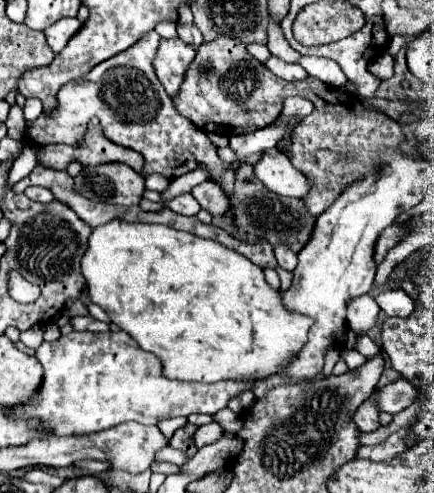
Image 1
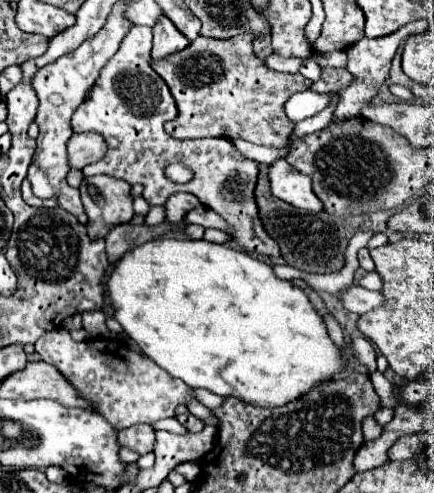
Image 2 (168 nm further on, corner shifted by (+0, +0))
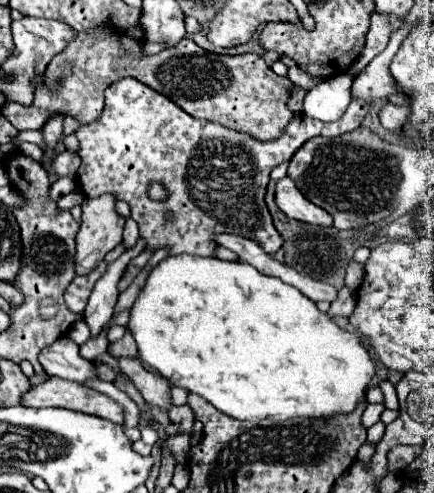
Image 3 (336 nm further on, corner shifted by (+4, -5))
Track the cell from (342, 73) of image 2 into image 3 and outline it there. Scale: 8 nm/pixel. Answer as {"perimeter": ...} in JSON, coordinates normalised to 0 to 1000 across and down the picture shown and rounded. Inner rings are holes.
{"perimeter":[[[668,136],[668,140],[664,140],[664,156],[668,156],[687,176],[700,176],[700,181],[719,181],[719,176],[728,176],[733,168],[751,164],[747,156],[719,156],[714,148],[700,148],[691,136]]]}

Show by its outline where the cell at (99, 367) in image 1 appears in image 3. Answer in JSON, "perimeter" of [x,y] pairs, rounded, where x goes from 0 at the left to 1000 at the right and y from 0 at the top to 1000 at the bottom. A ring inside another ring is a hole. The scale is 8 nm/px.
{"perimeter":[[[143,684],[129,688],[120,700],[101,704],[88,720],[88,732],[111,761],[129,761],[157,773],[198,777],[207,769],[226,769],[221,740],[194,728],[180,708],[184,704],[166,688]]]}

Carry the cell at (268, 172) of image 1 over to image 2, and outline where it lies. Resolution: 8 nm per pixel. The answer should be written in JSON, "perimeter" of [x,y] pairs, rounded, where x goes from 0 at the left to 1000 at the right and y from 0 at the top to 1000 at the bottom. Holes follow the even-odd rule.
{"perimeter":[[[641,325],[622,337],[622,385],[636,402],[664,410],[677,422],[737,430],[747,418],[719,389],[719,369],[687,345],[677,345],[659,325]]]}

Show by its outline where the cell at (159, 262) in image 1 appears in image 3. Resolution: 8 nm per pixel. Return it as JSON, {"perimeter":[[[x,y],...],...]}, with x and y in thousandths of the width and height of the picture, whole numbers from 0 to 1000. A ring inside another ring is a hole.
{"perimeter":[[[433,513],[382,521],[341,554],[336,574],[323,586],[323,598],[313,602],[313,615],[300,627],[295,667],[318,700],[323,732],[359,748],[369,761],[378,761],[401,785],[433,789],[438,797],[452,797],[475,813],[484,813],[512,838],[581,858],[594,858],[604,850],[641,854],[641,850],[677,850],[677,846],[756,846],[770,838],[811,834],[825,822],[825,809],[843,801],[843,789],[862,761],[862,732],[853,728],[848,712],[834,704],[820,675],[802,675],[783,667],[751,635],[737,635],[728,627],[724,611],[696,598],[682,582],[645,570],[641,562],[613,562],[599,550],[590,550],[581,538],[558,529],[512,529],[502,521],[447,521]]]}

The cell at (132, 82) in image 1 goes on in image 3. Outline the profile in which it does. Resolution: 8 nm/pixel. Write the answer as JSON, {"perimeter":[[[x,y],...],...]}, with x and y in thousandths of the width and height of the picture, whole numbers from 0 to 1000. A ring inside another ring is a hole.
{"perimeter":[[[286,156],[286,160],[267,164],[267,168],[258,168],[258,172],[240,185],[240,193],[244,193],[244,205],[240,205],[240,225],[235,225],[235,233],[230,233],[221,245],[198,249],[194,258],[184,258],[184,262],[171,270],[171,274],[180,278],[180,286],[184,286],[187,335],[184,343],[180,343],[180,367],[184,367],[184,379],[189,379],[194,396],[198,396],[198,400],[226,400],[226,396],[235,396],[235,391],[258,391],[267,404],[290,408],[290,412],[300,416],[300,424],[304,424],[304,444],[323,456],[323,477],[336,485],[336,501],[341,501],[341,505],[392,501],[392,517],[438,513],[438,517],[475,517],[475,521],[488,521],[488,517],[493,517],[493,485],[488,485],[488,481],[493,481],[493,473],[512,473],[512,469],[539,473],[539,477],[558,477],[558,481],[571,481],[571,485],[590,489],[613,513],[622,513],[622,517],[636,513],[636,509],[650,501],[650,481],[645,481],[641,469],[631,465],[627,444],[622,444],[622,432],[618,432],[618,420],[613,420],[613,412],[608,412],[608,387],[613,387],[613,375],[618,375],[622,343],[636,339],[636,335],[650,331],[650,327],[664,327],[664,323],[673,318],[673,310],[677,310],[696,290],[705,290],[705,286],[719,282],[719,278],[774,278],[774,274],[788,274],[788,270],[797,270],[797,266],[820,262],[820,258],[834,249],[834,241],[839,241],[839,233],[848,229],[848,221],[857,217],[853,205],[839,205],[839,201],[829,201],[829,197],[811,197],[811,205],[806,205],[797,229],[793,229],[779,245],[770,245],[770,249],[742,249],[742,245],[728,245],[728,241],[714,241],[714,237],[700,237],[700,233],[682,233],[682,237],[668,245],[668,254],[659,258],[659,266],[654,266],[654,274],[650,274],[645,282],[631,282],[631,286],[618,286],[618,290],[599,290],[599,286],[590,286],[590,282],[576,282],[571,274],[548,274],[544,266],[530,266],[530,262],[521,262],[521,258],[512,258],[512,254],[502,254],[502,249],[465,249],[465,245],[438,237],[438,233],[433,233],[429,225],[419,225],[406,209],[396,209],[387,197],[359,189],[350,176],[323,168],[318,160],[304,160],[304,156]],[[346,371],[369,371],[369,375],[387,387],[382,408],[355,408],[355,404],[341,400],[341,379],[346,379]],[[387,428],[392,428],[396,440],[406,440],[406,444],[378,448],[378,436],[382,436]]]}

